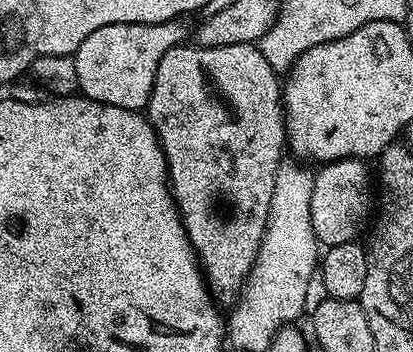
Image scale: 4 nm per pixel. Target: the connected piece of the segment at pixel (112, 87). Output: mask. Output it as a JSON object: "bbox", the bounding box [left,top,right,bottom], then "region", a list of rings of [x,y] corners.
{"bbox":[72,20,188,111],"region":[[[175,20],[160,24],[108,24],[104,28],[96,28],[96,32],[92,32],[92,36],[88,36],[88,40],[84,40],[84,44],[80,44],[80,48],[72,55],[76,64],[79,91],[87,98],[112,104],[116,108],[145,111],[150,102],[152,84],[156,80],[156,68],[160,68],[164,52],[187,41],[188,30],[186,34],[182,24],[181,21]]]}

